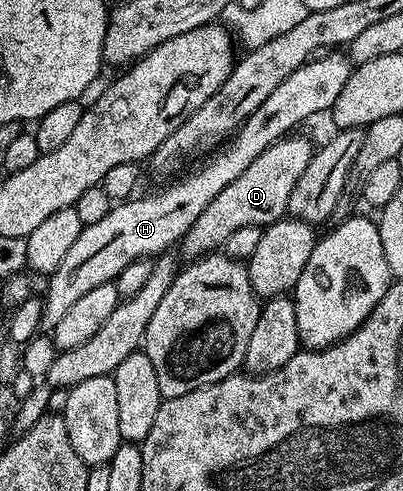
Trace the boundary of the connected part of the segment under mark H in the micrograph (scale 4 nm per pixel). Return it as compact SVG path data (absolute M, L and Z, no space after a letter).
M329 52L324 56L314 57L291 72L291 76L287 76L287 80L283 80L283 84L279 84L279 88L275 88L275 92L271 92L271 96L267 96L267 100L263 100L263 104L259 104L255 112L251 112L249 119L237 127L231 140L220 147L222 150L202 170L187 175L150 198L134 196L118 201L109 209L107 216L103 216L103 220L82 226L75 245L67 251L67 256L63 256L59 268L48 275L49 287L43 293L40 329L52 332L59 320L67 316L67 308L72 308L82 296L87 296L91 288L99 288L99 284L116 280L119 272L127 268L127 264L172 251L185 237L191 224L199 220L203 208L207 208L207 204L211 204L211 200L215 200L215 196L219 196L219 192L223 192L223 188L227 188L231 180L243 176L245 169L257 157L263 156L266 148L296 131L293 129L300 122L305 122L324 110L325 113L332 111L353 68L354 65L345 52Z

